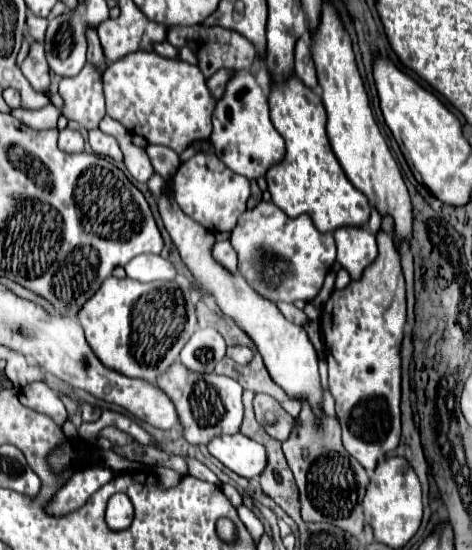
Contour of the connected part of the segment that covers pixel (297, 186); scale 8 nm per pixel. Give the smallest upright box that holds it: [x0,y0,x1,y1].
[266,73,370,233]

